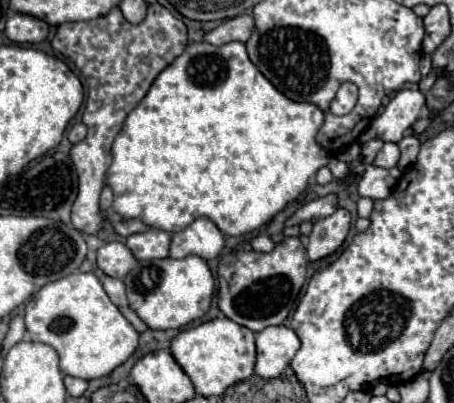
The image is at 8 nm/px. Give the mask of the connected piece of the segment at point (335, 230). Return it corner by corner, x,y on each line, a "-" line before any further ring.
338,209
326,219
320,219
314,223
314,229
306,243
306,253
310,261
320,261
328,255
332,255
346,239
350,231
350,213
346,209

